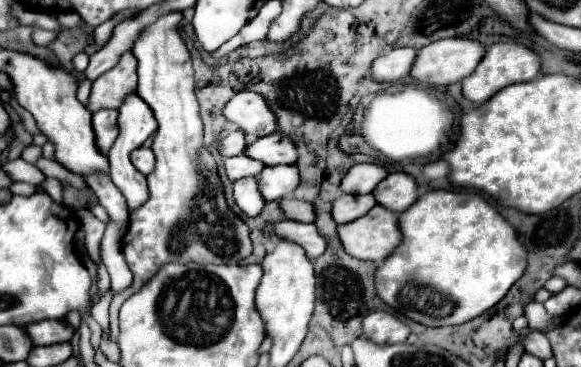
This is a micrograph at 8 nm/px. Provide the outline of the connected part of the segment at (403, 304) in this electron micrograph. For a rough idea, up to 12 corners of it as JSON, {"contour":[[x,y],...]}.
{"contour":[[428,191],[376,295],[402,319],[462,325],[526,269],[478,193]]}

